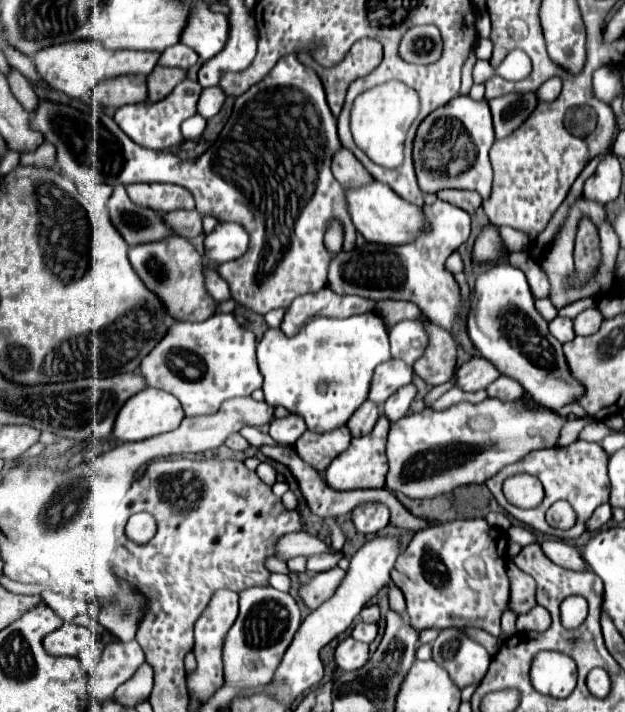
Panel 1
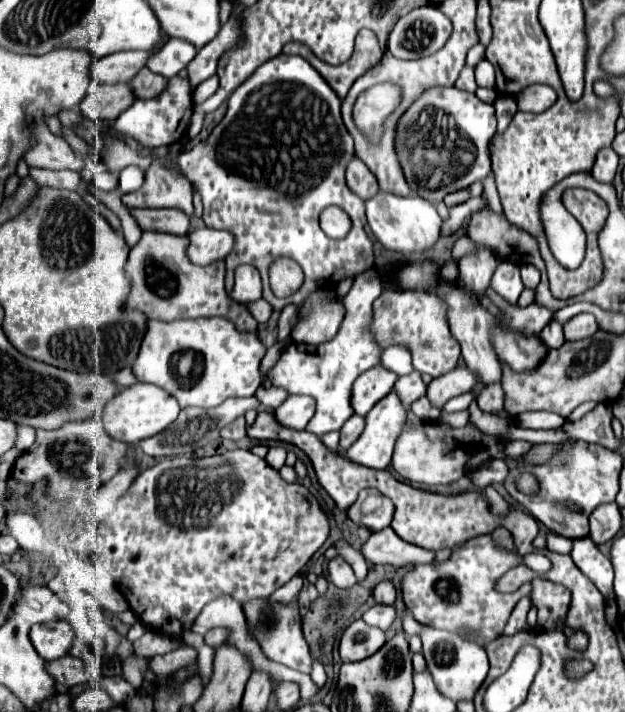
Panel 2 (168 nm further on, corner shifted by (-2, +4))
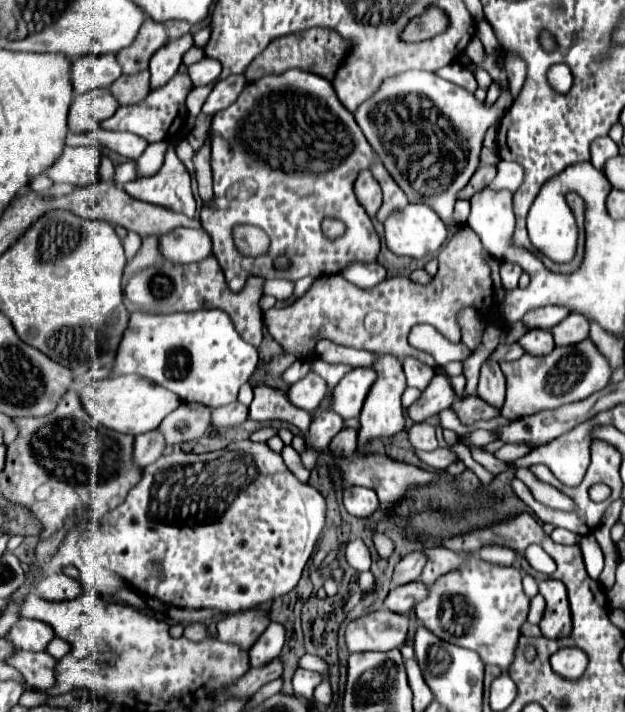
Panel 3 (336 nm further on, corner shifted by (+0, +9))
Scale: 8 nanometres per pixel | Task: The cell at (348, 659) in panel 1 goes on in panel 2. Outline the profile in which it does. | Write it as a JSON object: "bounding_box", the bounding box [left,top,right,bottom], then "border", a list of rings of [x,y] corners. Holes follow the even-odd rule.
{"bounding_box":[339,620,387,662],"border":[[[355,620],[349,624],[341,636],[339,654],[343,662],[357,662],[373,656],[387,642],[385,632],[365,624],[363,620]]]}

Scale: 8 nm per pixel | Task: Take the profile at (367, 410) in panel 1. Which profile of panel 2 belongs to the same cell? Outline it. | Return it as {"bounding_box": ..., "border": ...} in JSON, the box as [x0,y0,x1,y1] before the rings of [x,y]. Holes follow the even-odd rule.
{"bounding_box":[339,414,365,452],"border":[[[353,414],[347,422],[345,422],[345,426],[341,428],[341,440],[339,440],[339,450],[341,452],[345,452],[359,436],[361,436],[361,432],[363,432],[363,428],[365,428],[365,418],[361,418],[361,416],[357,416],[357,414]]]}

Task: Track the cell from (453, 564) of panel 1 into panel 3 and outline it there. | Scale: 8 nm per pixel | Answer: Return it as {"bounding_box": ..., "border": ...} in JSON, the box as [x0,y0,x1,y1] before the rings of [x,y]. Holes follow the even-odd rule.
{"bounding_box":[415,553,529,667],"border":[[[469,553],[465,565],[441,575],[433,585],[427,585],[427,591],[427,597],[415,605],[415,615],[429,631],[439,635],[443,641],[477,651],[485,665],[493,663],[499,667],[507,667],[507,663],[511,663],[519,637],[519,627],[525,621],[529,607],[529,599],[521,589],[521,571],[517,567],[495,565]]]}

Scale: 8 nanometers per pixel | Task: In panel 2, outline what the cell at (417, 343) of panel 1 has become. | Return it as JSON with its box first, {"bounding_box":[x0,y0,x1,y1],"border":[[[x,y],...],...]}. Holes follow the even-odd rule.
{"bounding_box":[381,346,413,376],"border":[[[391,346],[391,348],[385,348],[381,352],[381,366],[391,370],[393,374],[397,376],[405,376],[409,372],[413,372],[413,366],[411,366],[411,354],[407,352],[407,348],[403,346]]]}

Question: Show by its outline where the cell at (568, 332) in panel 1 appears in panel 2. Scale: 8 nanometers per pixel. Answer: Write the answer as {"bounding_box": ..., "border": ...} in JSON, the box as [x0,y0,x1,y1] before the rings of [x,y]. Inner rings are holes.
{"bounding_box":[539,322,565,348],"border":[[[557,322],[547,324],[547,326],[539,332],[539,336],[541,336],[541,342],[543,342],[547,348],[559,348],[559,346],[565,342],[565,338],[563,338],[563,326],[557,324]]]}

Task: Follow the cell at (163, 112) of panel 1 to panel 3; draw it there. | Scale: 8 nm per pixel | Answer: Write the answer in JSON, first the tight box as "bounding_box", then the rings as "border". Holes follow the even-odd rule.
{"bounding_box":[101,73,191,143],"border":[[[177,73],[163,87],[153,89],[141,103],[121,105],[111,119],[105,119],[101,123],[101,127],[107,129],[107,131],[129,131],[129,133],[135,133],[135,135],[147,139],[149,143],[171,139],[173,135],[179,135],[179,131],[183,129],[181,109],[185,109],[185,97],[189,93],[189,87],[191,87],[189,75],[187,73]]]}

